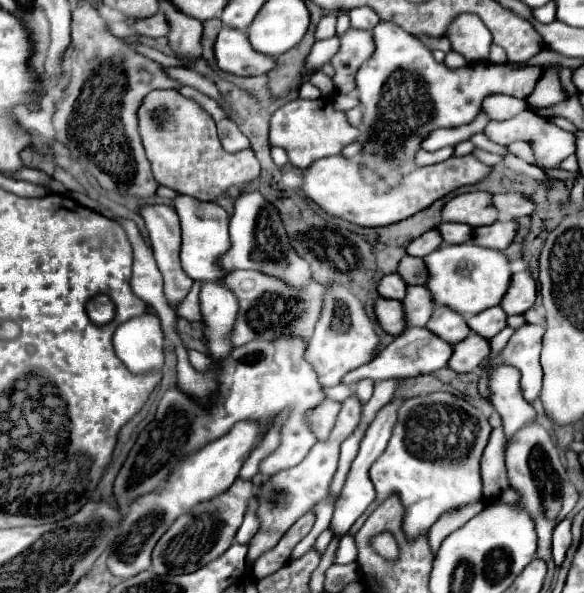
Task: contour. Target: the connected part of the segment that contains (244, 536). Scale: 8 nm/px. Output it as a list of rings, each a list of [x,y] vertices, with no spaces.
[[[256,505],[250,507],[250,511],[244,517],[244,523],[236,534],[236,543],[247,544],[258,531],[258,519],[256,519]]]

